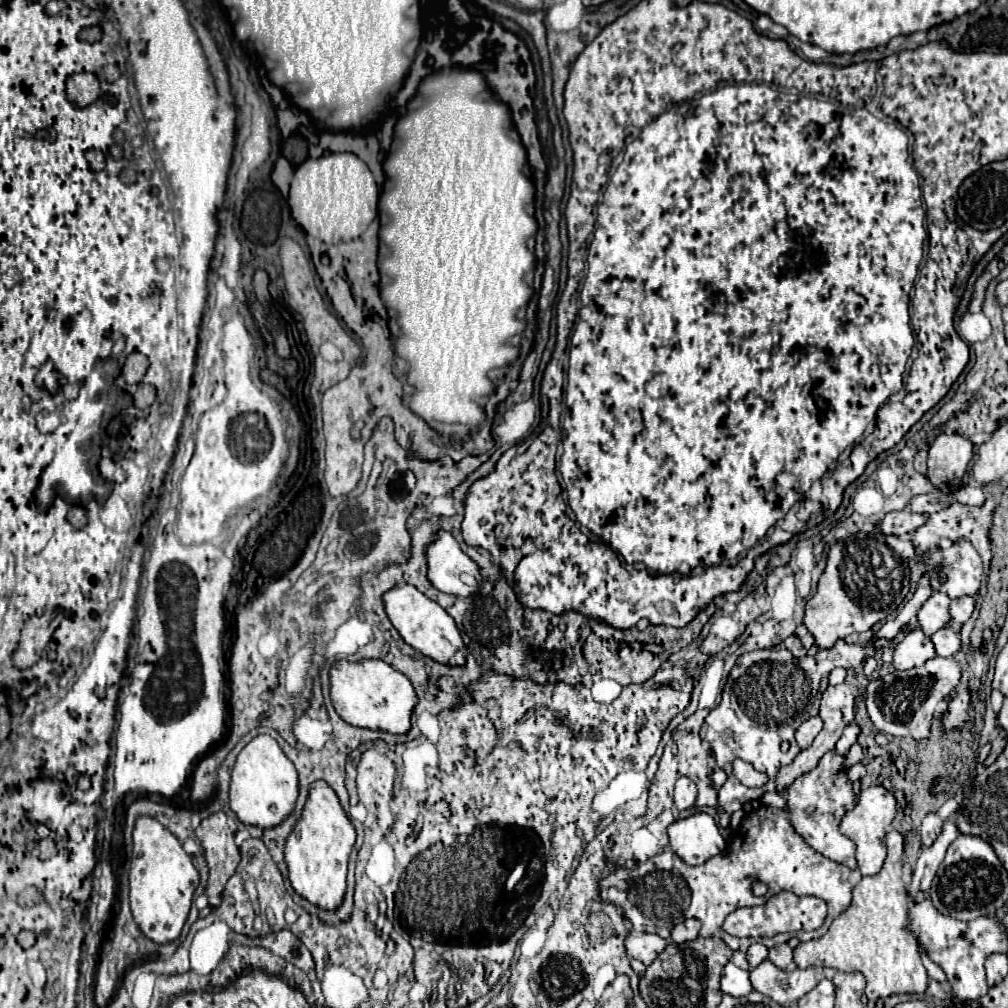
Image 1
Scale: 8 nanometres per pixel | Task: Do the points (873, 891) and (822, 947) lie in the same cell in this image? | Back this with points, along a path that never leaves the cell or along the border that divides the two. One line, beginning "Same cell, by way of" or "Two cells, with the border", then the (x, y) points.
Same cell, by way of (868, 901)

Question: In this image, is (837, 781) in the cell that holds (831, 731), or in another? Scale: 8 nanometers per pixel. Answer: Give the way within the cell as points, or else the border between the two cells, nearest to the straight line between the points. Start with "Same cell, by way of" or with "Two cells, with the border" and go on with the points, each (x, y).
Two cells, with the border (785, 794), (786, 789), (798, 777), (810, 772), (810, 769), (815, 768), (818, 761), (827, 752), (833, 751)

